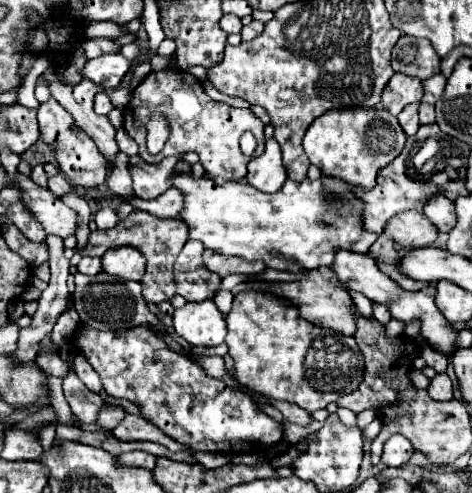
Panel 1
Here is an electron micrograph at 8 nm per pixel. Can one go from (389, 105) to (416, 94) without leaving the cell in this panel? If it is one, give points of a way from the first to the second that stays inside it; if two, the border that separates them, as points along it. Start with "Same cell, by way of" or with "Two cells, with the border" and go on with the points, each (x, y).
Same cell, by way of (402, 101)

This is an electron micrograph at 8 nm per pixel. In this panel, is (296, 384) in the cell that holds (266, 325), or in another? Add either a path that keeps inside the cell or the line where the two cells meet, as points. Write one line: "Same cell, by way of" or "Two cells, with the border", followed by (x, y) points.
Same cell, by way of (283, 356), (288, 371), (296, 382)

